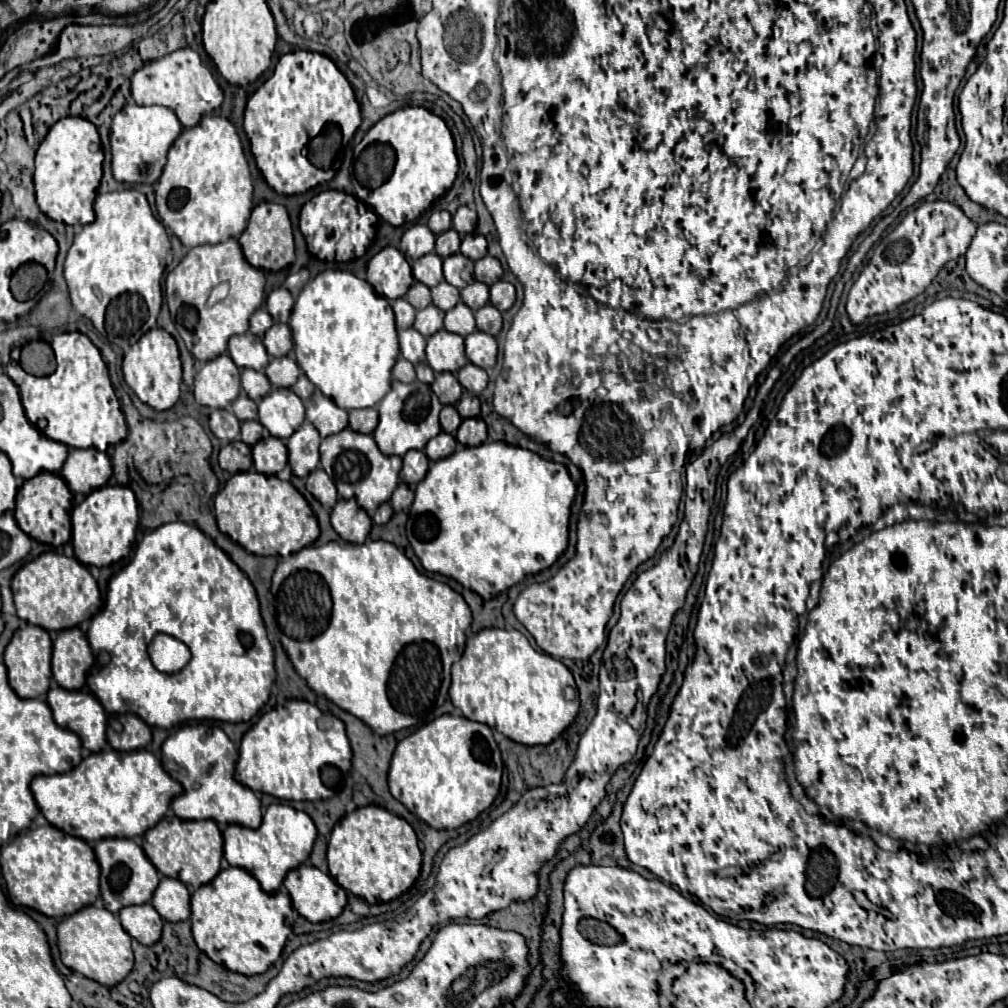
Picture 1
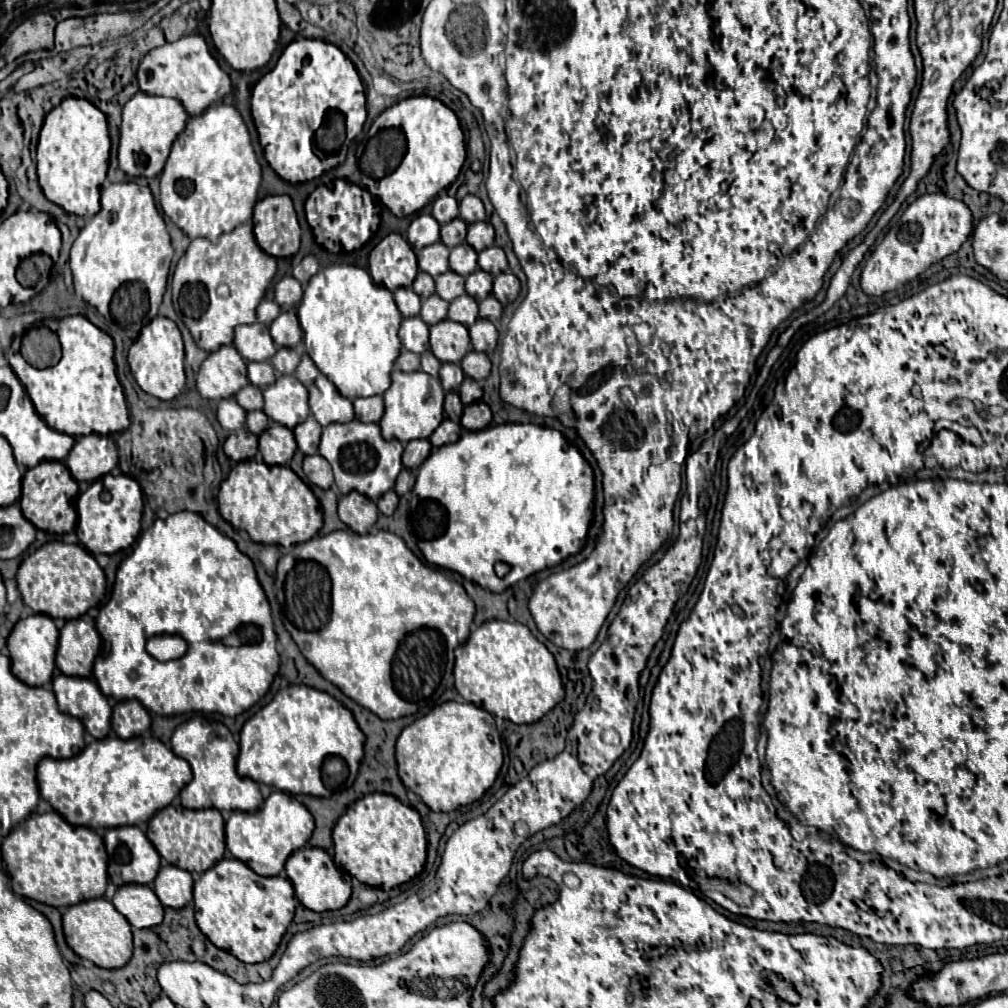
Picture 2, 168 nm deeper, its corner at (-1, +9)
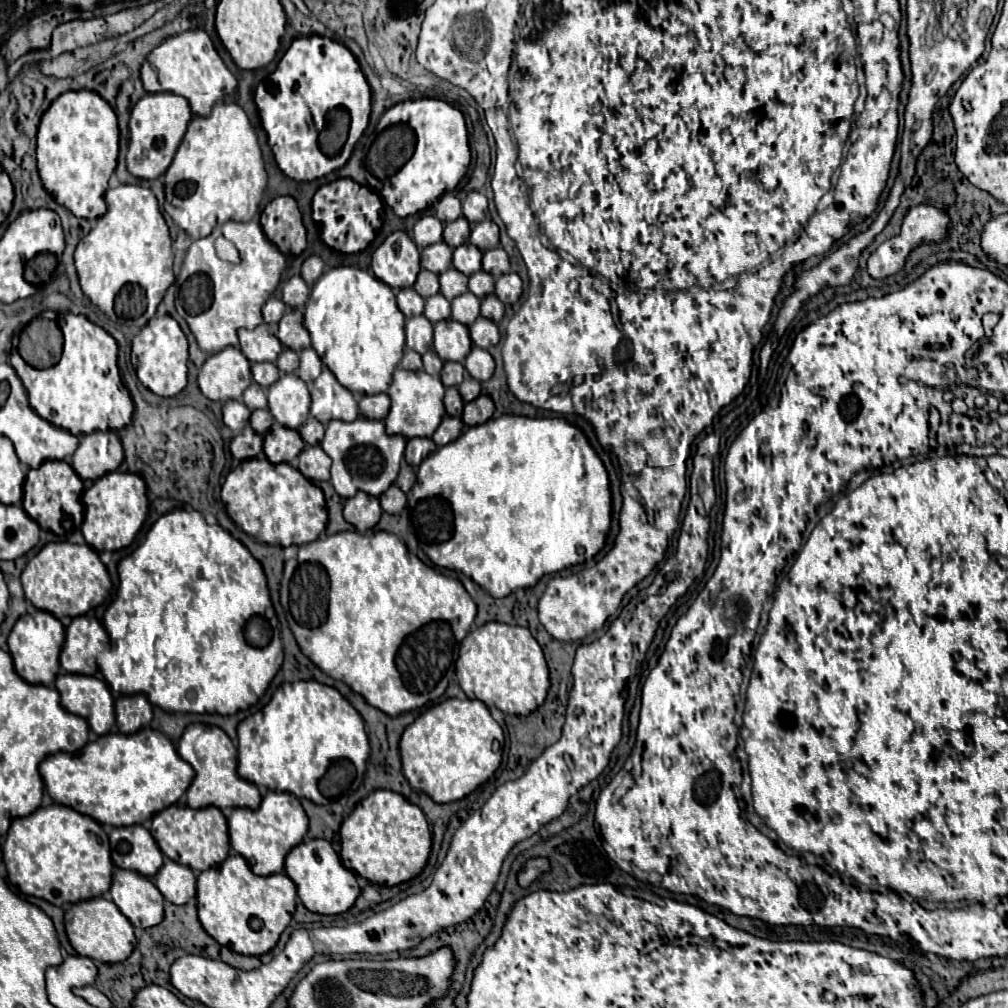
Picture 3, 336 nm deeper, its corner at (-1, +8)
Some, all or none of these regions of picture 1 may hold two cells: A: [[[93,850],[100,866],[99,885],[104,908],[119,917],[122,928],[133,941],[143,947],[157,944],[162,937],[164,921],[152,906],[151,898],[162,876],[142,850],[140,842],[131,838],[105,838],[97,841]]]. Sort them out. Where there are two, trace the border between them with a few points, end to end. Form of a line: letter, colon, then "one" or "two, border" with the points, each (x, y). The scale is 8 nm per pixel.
A: two, border (150, 903), (127, 905), (117, 914)

